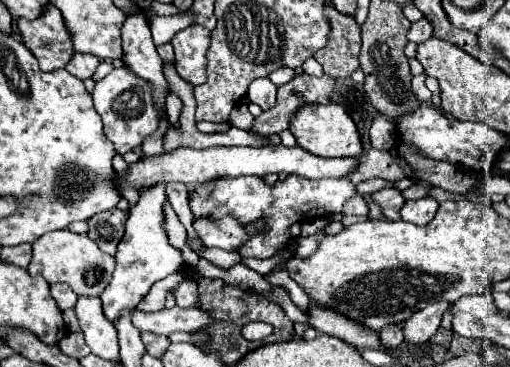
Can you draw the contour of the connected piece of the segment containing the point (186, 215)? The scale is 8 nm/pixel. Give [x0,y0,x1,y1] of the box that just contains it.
[166,182,197,238]

